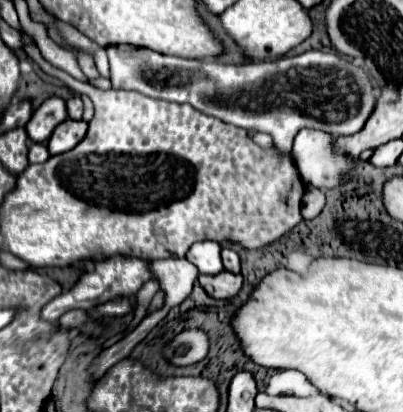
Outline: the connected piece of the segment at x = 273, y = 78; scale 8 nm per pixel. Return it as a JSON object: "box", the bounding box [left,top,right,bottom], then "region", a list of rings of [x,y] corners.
{"box":[106,45,376,155],"region":[[[110,45],[106,53],[114,89],[134,89],[148,97],[190,103],[194,109],[224,123],[270,133],[280,155],[290,153],[294,135],[304,127],[330,135],[358,133],[376,101],[362,67],[354,67],[338,53],[316,49],[296,57],[244,65],[168,57],[134,45]]]}

